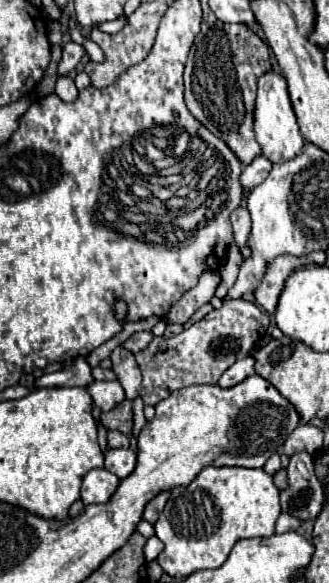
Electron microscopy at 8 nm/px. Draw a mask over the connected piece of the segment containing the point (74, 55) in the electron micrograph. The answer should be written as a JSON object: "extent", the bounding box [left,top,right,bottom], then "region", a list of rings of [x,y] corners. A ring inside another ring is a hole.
{"extent":[57,41,85,75],"region":[[[69,41],[65,47],[63,47],[63,59],[57,67],[57,75],[67,75],[71,69],[75,69],[75,65],[81,61],[81,57],[85,55],[85,49],[81,45],[77,45],[75,41]]]}

